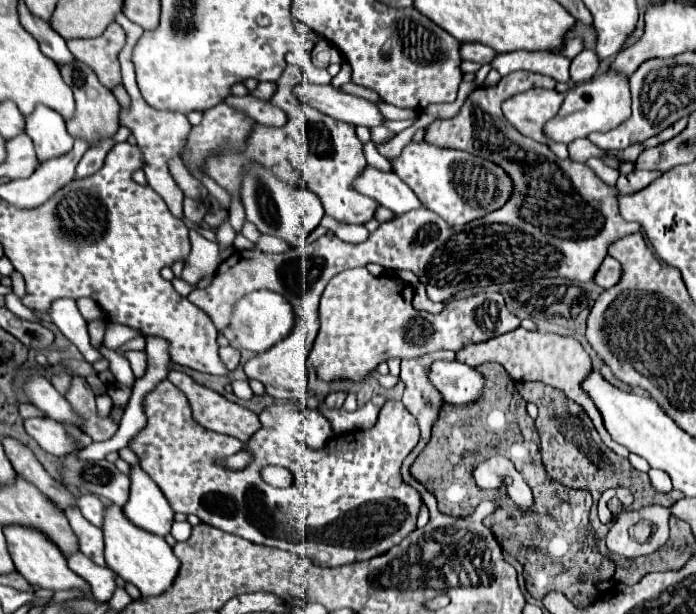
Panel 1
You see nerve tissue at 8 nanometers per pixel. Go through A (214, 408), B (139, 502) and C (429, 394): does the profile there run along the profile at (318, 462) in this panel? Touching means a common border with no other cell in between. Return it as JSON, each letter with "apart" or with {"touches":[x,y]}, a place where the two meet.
{"A":{"touches":[200,424]},"B":{"touches":[157,486]},"C":{"touches":[415,418]}}

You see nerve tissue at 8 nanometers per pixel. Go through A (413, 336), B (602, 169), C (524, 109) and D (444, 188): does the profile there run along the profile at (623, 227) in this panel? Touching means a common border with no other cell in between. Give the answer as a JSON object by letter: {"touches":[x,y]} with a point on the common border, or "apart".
{"A":{"touches":[318,305]},"B":{"touches":[599,176]},"C":{"touches":[510,120]},"D":{"touches":[486,212]}}

